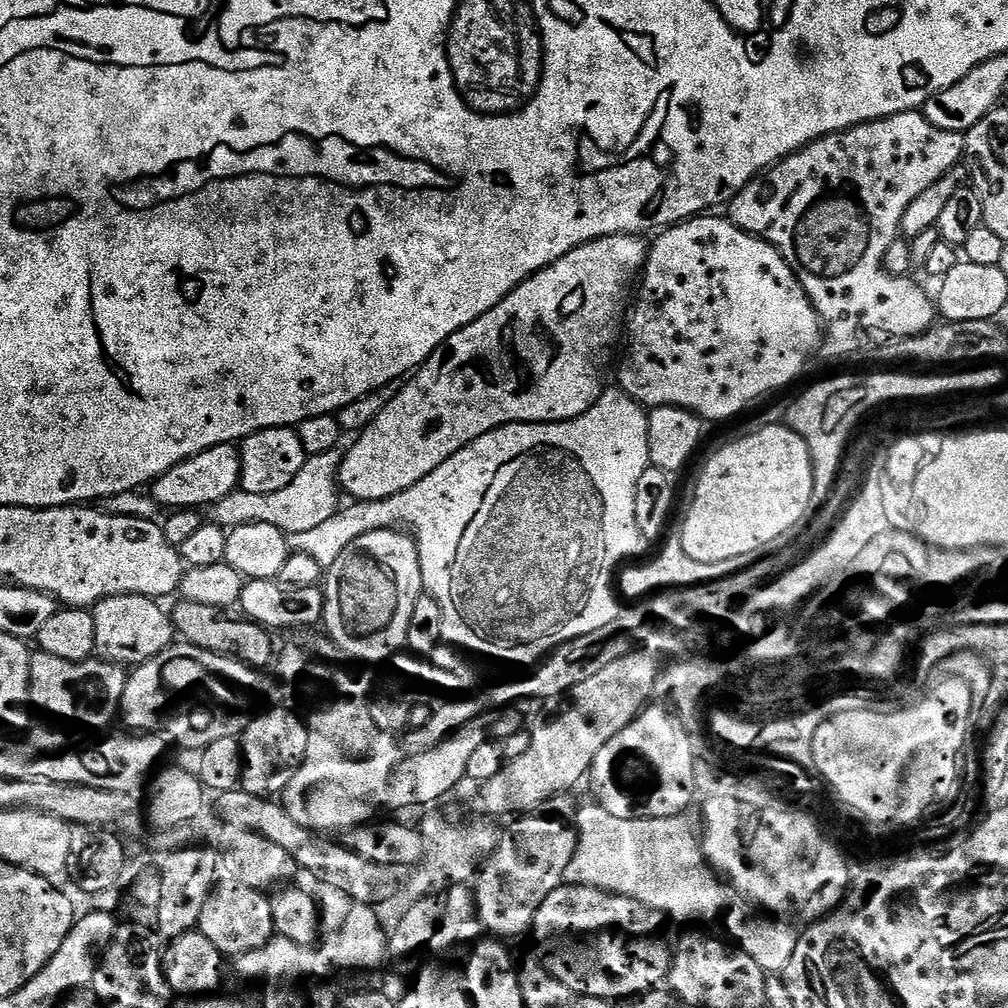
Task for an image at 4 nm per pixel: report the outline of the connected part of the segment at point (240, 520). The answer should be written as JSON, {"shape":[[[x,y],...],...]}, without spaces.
{"shape":[[[339,449],[308,456],[302,469],[290,482],[290,486],[268,495],[248,494],[246,491],[237,489],[226,498],[211,505],[208,512],[209,519],[223,528],[265,522],[266,525],[277,526],[288,536],[314,530],[339,511],[340,502],[338,502],[337,494],[340,494],[339,471],[342,460],[343,453]]]}

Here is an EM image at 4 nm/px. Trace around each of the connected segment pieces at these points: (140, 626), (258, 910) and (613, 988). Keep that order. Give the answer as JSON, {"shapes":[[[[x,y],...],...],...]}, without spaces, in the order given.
{"shapes":[[[[107,596],[99,600],[91,609],[94,618],[94,638],[96,639],[96,652],[105,660],[121,666],[135,666],[144,664],[154,658],[162,650],[166,650],[174,642],[174,629],[170,623],[167,611],[160,609],[151,596]]],[[[221,879],[202,906],[202,918],[198,925],[202,935],[216,947],[225,958],[235,958],[253,952],[272,940],[275,933],[271,918],[271,902],[259,888],[242,886],[242,882]]],[[[565,882],[550,894],[550,898],[546,898],[546,902],[542,902],[542,906],[538,906],[538,914],[532,919],[530,932],[536,935],[544,969],[558,978],[558,982],[570,986],[570,990],[583,996],[619,1002],[625,996],[637,996],[639,992],[661,987],[667,981],[672,965],[672,948],[660,937],[660,920],[661,913],[634,898]]]]}

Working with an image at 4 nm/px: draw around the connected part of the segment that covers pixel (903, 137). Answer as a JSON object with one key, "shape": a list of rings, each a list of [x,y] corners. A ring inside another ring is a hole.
{"shape":[[[920,110],[894,114],[881,120],[859,124],[846,129],[844,132],[835,132],[829,136],[823,136],[814,142],[810,142],[805,148],[790,153],[788,157],[772,165],[763,174],[755,176],[727,205],[726,211],[728,212],[726,212],[726,216],[732,223],[739,226],[743,232],[749,232],[751,236],[764,240],[770,246],[774,246],[778,250],[778,254],[782,254],[782,258],[788,263],[790,270],[794,270],[798,282],[804,287],[808,295],[808,301],[812,303],[812,309],[820,316],[820,323],[826,333],[826,339],[822,344],[822,352],[825,352],[828,356],[844,356],[847,352],[855,350],[856,335],[860,331],[885,332],[883,335],[888,338],[916,336],[937,323],[938,312],[934,307],[933,297],[931,295],[928,297],[912,281],[912,278],[891,276],[884,268],[884,255],[886,250],[890,250],[890,242],[894,242],[901,235],[900,223],[902,222],[902,214],[906,214],[906,206],[910,206],[910,202],[914,202],[914,198],[918,198],[918,194],[922,194],[922,190],[934,186],[934,182],[938,182],[938,178],[942,178],[942,174],[946,174],[951,168],[957,167],[961,163],[963,155],[964,138],[961,133],[938,130],[924,117],[923,111]]]}

